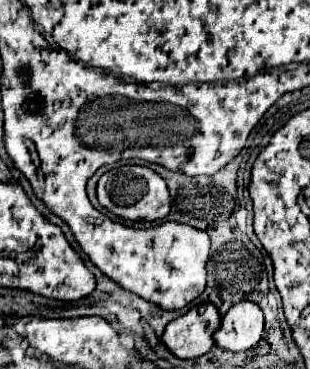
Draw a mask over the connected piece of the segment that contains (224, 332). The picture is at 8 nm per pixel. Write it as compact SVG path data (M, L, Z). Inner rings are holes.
M242 300L234 304L224 316L216 332L216 346L232 352L242 352L256 346L262 338L264 314L258 304Z

